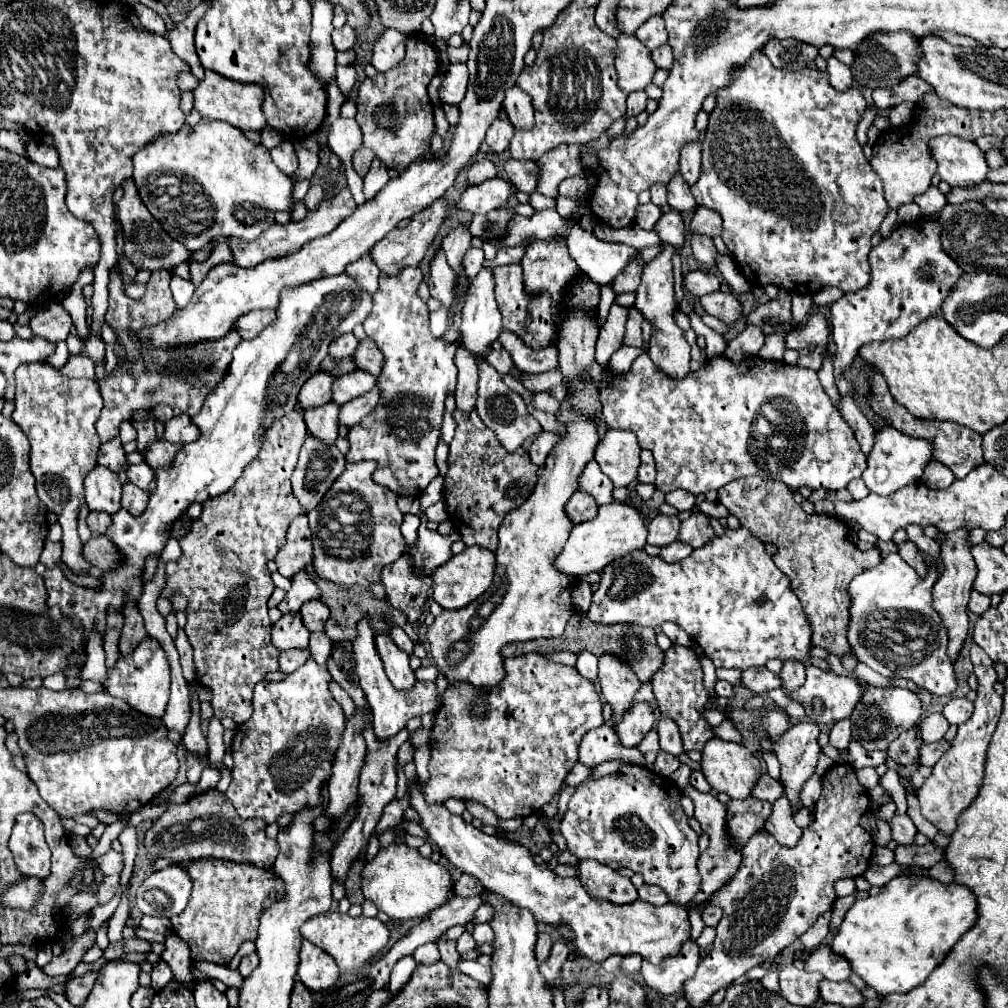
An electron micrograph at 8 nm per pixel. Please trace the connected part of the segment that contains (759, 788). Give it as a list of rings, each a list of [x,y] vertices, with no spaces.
[[[762,774],[752,790],[752,796],[758,800],[766,800],[766,802],[774,802],[778,796],[782,794],[782,786],[778,780],[772,780],[768,774]]]

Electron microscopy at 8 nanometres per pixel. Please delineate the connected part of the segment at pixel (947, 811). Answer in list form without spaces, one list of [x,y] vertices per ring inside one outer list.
[[[974,666],[974,674],[978,676],[978,682],[980,682],[978,698],[974,700],[974,714],[968,722],[958,726],[958,734],[952,740],[950,750],[944,752],[944,756],[932,768],[930,778],[916,792],[922,806],[922,814],[944,834],[952,834],[956,830],[958,814],[964,812],[980,792],[980,786],[984,780],[988,742],[992,740],[996,722],[1000,720],[1000,710],[1002,710],[1002,696],[994,692],[994,682],[996,682],[994,666]]]

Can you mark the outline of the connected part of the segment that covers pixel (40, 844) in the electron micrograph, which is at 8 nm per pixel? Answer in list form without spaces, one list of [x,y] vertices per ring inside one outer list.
[[[20,814],[10,836],[8,846],[20,872],[34,878],[48,878],[50,848],[44,840],[44,826],[34,814]]]

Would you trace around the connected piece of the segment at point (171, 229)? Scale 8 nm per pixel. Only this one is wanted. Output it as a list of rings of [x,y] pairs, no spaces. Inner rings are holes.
[[[200,122],[194,128],[182,126],[176,134],[156,136],[148,146],[134,154],[132,180],[150,214],[174,240],[184,242],[190,250],[204,248],[216,236],[236,236],[252,242],[262,230],[274,224],[274,214],[278,210],[292,208],[290,176],[278,170],[262,144],[250,142],[242,130],[224,122]]]

